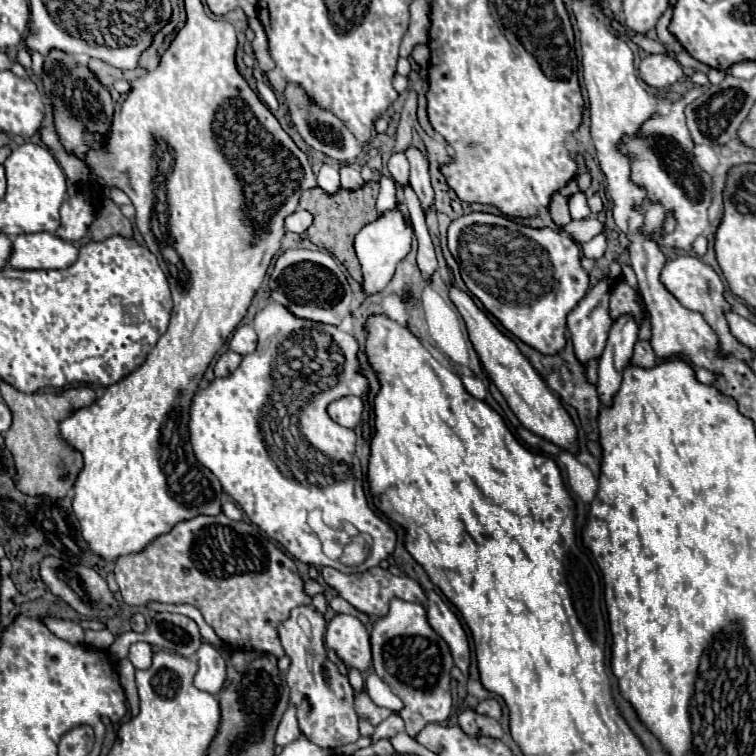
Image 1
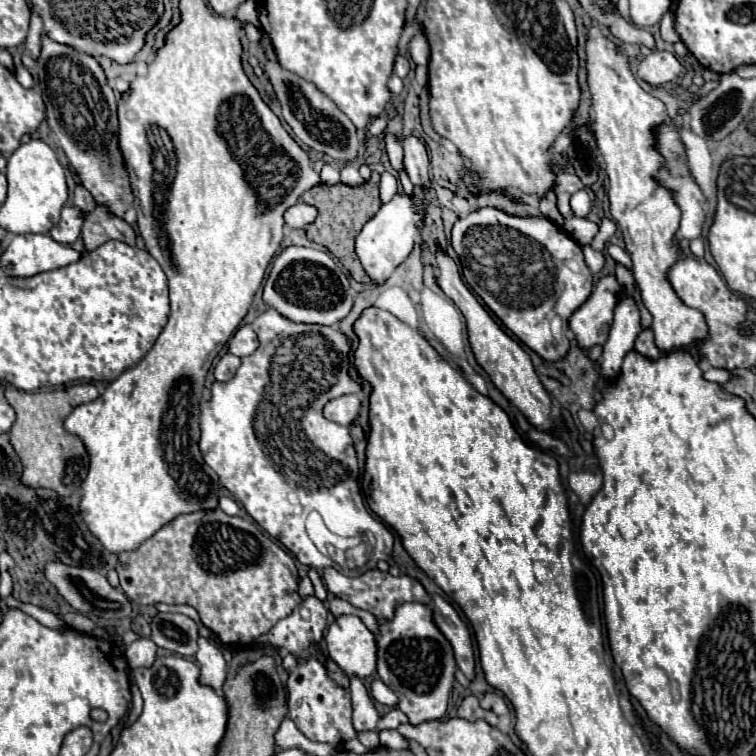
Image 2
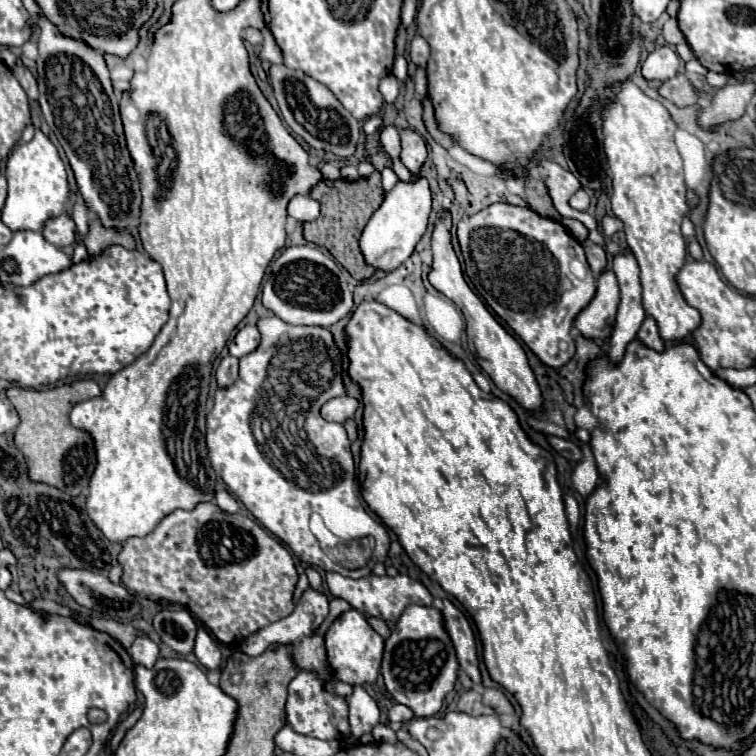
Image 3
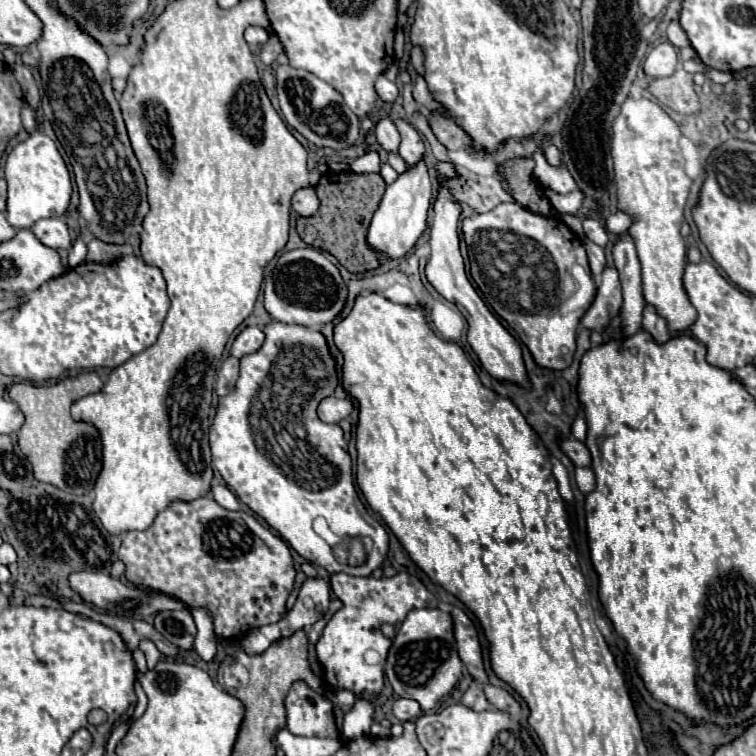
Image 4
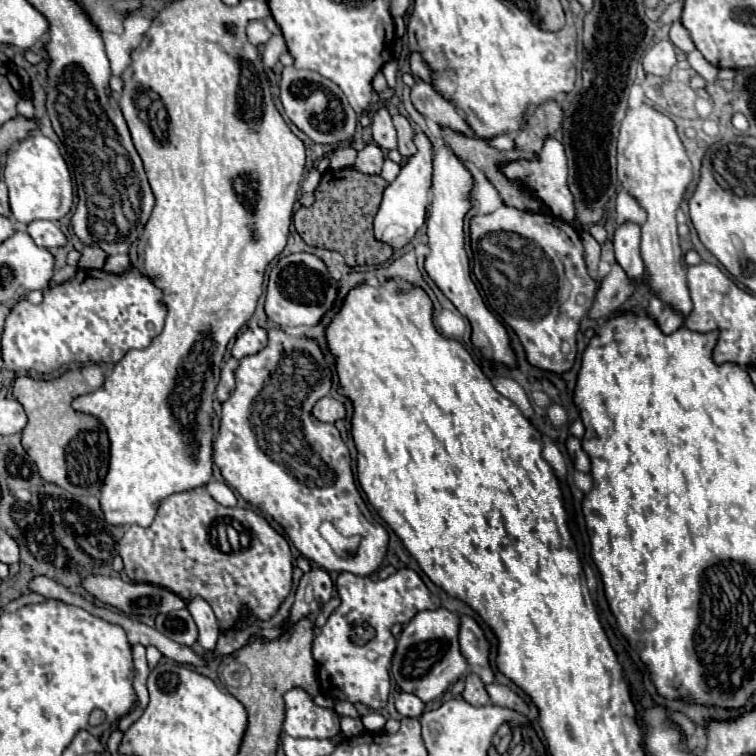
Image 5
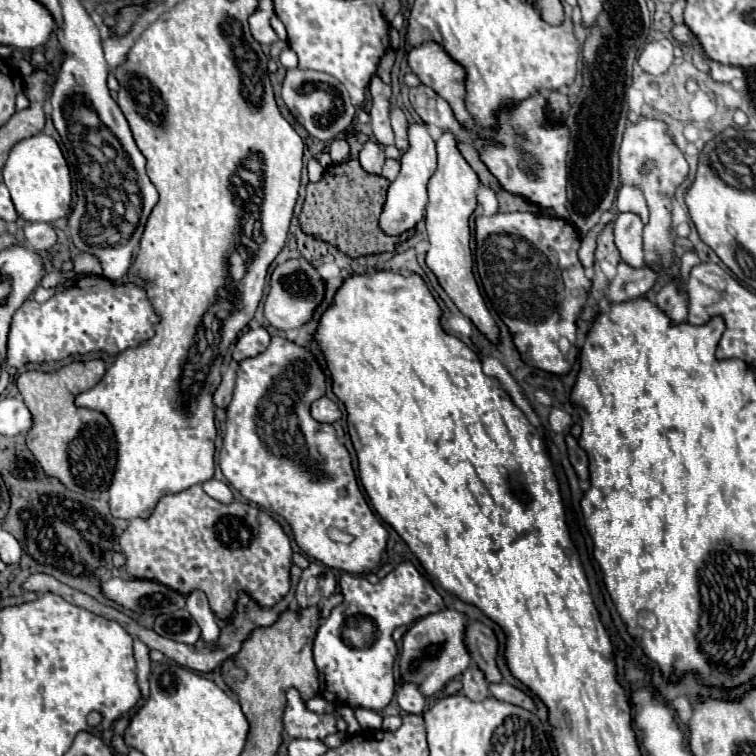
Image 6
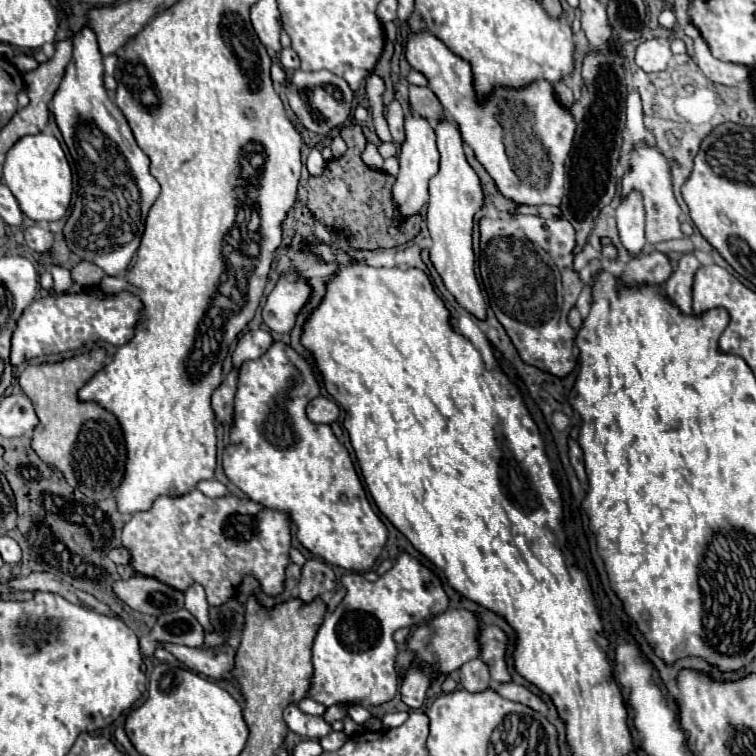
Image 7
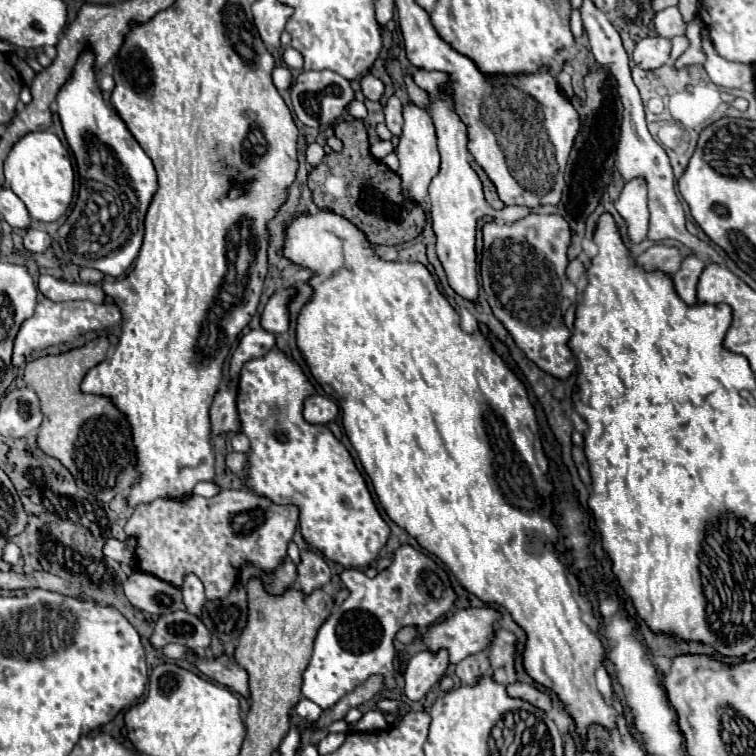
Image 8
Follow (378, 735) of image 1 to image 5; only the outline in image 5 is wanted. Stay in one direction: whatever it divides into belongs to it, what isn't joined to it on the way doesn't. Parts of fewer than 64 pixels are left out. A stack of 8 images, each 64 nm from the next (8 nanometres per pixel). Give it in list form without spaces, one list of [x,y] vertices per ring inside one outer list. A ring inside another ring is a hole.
[[[398,694],[398,698],[396,698],[396,710],[398,710],[400,716],[418,718],[424,712],[424,704],[414,694]]]

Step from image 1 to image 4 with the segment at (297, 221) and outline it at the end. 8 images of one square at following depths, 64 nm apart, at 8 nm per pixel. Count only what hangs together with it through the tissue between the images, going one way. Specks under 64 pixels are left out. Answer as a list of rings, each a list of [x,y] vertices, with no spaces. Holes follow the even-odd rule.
[[[306,188],[306,190],[298,190],[294,196],[292,196],[292,210],[298,214],[298,216],[314,216],[318,212],[318,206],[320,206],[320,200],[316,198],[316,192],[314,188]]]

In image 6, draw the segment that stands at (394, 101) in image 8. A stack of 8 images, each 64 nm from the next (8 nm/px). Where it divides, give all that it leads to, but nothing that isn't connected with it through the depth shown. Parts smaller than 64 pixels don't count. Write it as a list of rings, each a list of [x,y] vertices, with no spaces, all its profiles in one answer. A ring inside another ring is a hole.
[[[394,108],[390,112],[390,118],[392,118],[394,134],[396,134],[396,148],[404,152],[408,150],[408,120],[400,108]]]

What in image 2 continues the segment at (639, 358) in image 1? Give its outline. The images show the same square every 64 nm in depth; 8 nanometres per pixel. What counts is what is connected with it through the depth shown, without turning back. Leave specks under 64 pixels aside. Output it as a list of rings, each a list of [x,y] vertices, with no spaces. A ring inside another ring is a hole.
[[[652,330],[640,332],[640,336],[636,338],[634,350],[636,350],[638,354],[642,354],[644,358],[648,358],[648,360],[658,360],[658,358],[662,356],[662,352],[660,352],[660,350],[656,348],[656,344],[654,344],[654,334],[652,334]]]

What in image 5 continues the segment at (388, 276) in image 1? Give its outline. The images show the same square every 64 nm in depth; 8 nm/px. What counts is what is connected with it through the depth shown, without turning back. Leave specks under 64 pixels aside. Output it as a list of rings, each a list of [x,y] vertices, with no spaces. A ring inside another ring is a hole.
[[[420,130],[416,132],[414,144],[418,146],[418,152],[406,160],[406,164],[400,168],[398,178],[392,184],[388,184],[388,188],[384,190],[380,210],[374,216],[374,238],[390,246],[392,250],[402,250],[404,246],[408,246],[426,218],[428,194],[432,186],[432,144]]]

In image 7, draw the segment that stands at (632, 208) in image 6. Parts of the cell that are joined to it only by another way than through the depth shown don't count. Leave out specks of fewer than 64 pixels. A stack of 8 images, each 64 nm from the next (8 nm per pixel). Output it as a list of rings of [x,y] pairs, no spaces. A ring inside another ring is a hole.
[[[642,148],[642,150],[638,150],[638,154],[634,154],[634,174],[624,174],[620,200],[626,200],[630,196],[630,192],[634,192],[634,190],[642,196],[642,204],[646,210],[646,238],[648,238],[648,242],[662,242],[662,240],[672,240],[672,238],[684,236],[680,232],[680,220],[678,220],[680,206],[672,194],[670,170],[666,170],[666,156],[660,150]],[[654,210],[658,210],[658,214],[662,214],[662,222],[658,222],[658,230],[654,230]]]

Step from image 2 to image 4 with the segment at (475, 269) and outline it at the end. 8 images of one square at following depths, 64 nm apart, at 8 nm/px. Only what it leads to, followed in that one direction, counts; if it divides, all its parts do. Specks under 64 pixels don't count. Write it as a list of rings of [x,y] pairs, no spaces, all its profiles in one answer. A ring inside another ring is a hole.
[[[516,202],[464,218],[462,234],[470,250],[470,276],[490,308],[520,336],[536,364],[550,370],[568,368],[576,352],[576,326],[586,312],[582,306],[562,314],[564,302],[578,288],[568,264],[574,256],[584,260],[586,254],[578,236],[560,218],[534,214]]]

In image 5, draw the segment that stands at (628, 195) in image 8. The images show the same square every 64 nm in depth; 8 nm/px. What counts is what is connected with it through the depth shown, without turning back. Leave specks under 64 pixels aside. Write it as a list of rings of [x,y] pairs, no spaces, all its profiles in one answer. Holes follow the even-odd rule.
[[[626,224],[626,226],[618,226],[614,232],[614,254],[616,254],[616,262],[622,266],[622,270],[626,272],[626,276],[634,282],[634,280],[642,280],[644,278],[644,262],[640,258],[640,250],[638,250],[638,224]]]

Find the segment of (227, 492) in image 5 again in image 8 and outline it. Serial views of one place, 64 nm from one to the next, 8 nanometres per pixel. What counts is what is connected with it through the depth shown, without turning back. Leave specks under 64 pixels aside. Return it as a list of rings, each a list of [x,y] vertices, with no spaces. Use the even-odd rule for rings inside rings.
[[[198,482],[194,486],[194,492],[204,496],[204,498],[212,498],[212,496],[216,496],[220,492],[220,486],[216,486],[214,482]]]

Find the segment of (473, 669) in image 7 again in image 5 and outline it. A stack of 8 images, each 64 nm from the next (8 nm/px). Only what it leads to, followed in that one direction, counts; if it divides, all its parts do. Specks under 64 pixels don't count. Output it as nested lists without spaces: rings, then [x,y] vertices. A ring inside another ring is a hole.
[[[472,672],[466,676],[466,688],[464,688],[462,696],[464,696],[464,700],[466,700],[468,704],[472,704],[472,706],[486,706],[486,704],[490,702],[482,680],[480,680],[476,674],[472,674]]]

